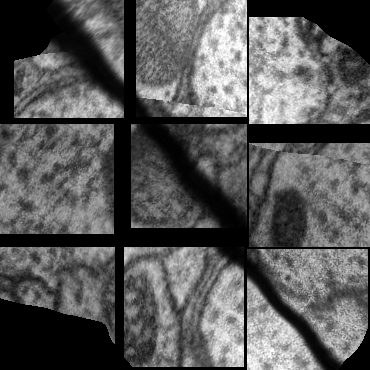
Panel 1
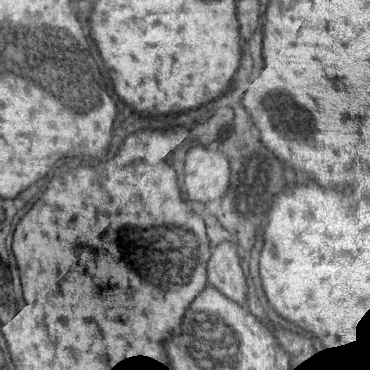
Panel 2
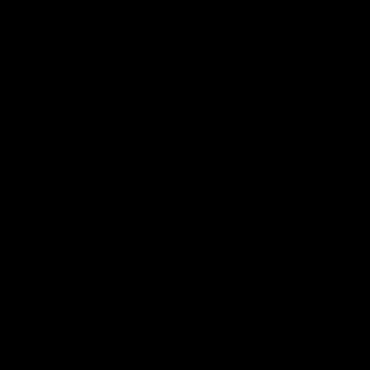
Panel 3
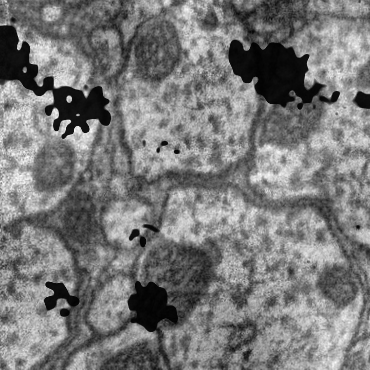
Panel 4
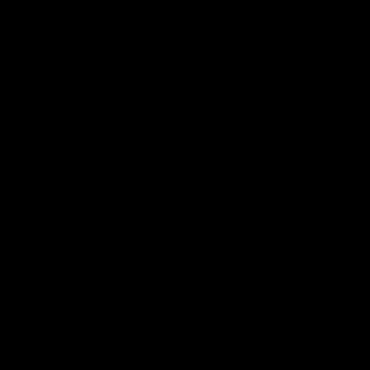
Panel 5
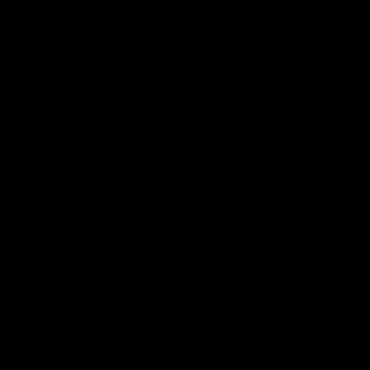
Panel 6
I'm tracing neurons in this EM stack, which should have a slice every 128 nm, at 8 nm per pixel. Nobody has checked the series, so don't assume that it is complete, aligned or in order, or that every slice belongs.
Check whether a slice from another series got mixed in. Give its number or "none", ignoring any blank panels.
none

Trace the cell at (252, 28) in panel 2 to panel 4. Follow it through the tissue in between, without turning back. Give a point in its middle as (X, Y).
(107, 41)

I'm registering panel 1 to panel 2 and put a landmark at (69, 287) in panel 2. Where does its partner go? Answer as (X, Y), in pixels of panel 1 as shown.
(45, 172)

